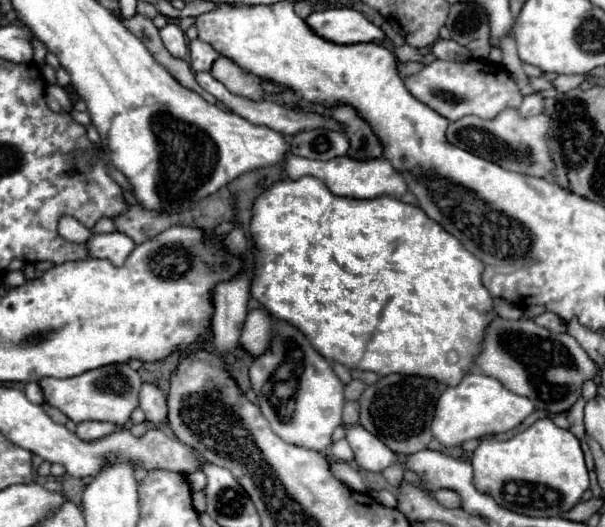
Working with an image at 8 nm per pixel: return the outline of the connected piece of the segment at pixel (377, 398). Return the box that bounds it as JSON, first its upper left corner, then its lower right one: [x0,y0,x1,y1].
[360,375,440,455]

